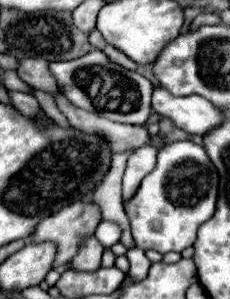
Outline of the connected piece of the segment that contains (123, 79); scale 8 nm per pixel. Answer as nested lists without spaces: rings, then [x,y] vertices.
[[[90,51],[80,59],[58,61],[50,63],[50,71],[58,79],[60,91],[66,99],[70,99],[76,107],[92,111],[104,119],[112,119],[116,123],[130,123],[130,125],[146,125],[152,107],[152,83],[136,71],[128,71],[112,61],[102,51]]]

